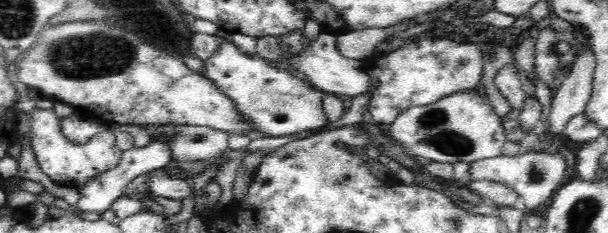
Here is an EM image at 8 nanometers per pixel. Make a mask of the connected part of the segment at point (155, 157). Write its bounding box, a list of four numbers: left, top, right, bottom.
[75,139,172,213]

